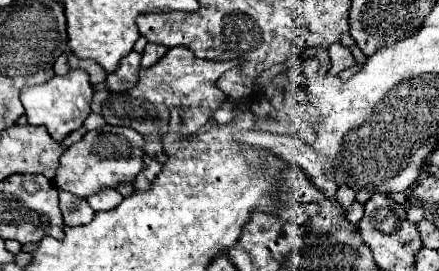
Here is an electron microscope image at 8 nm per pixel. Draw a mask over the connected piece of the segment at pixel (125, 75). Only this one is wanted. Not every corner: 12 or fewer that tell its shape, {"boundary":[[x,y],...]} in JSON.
{"boundary":[[131,51],[107,75],[109,91],[137,85],[141,55]]}

